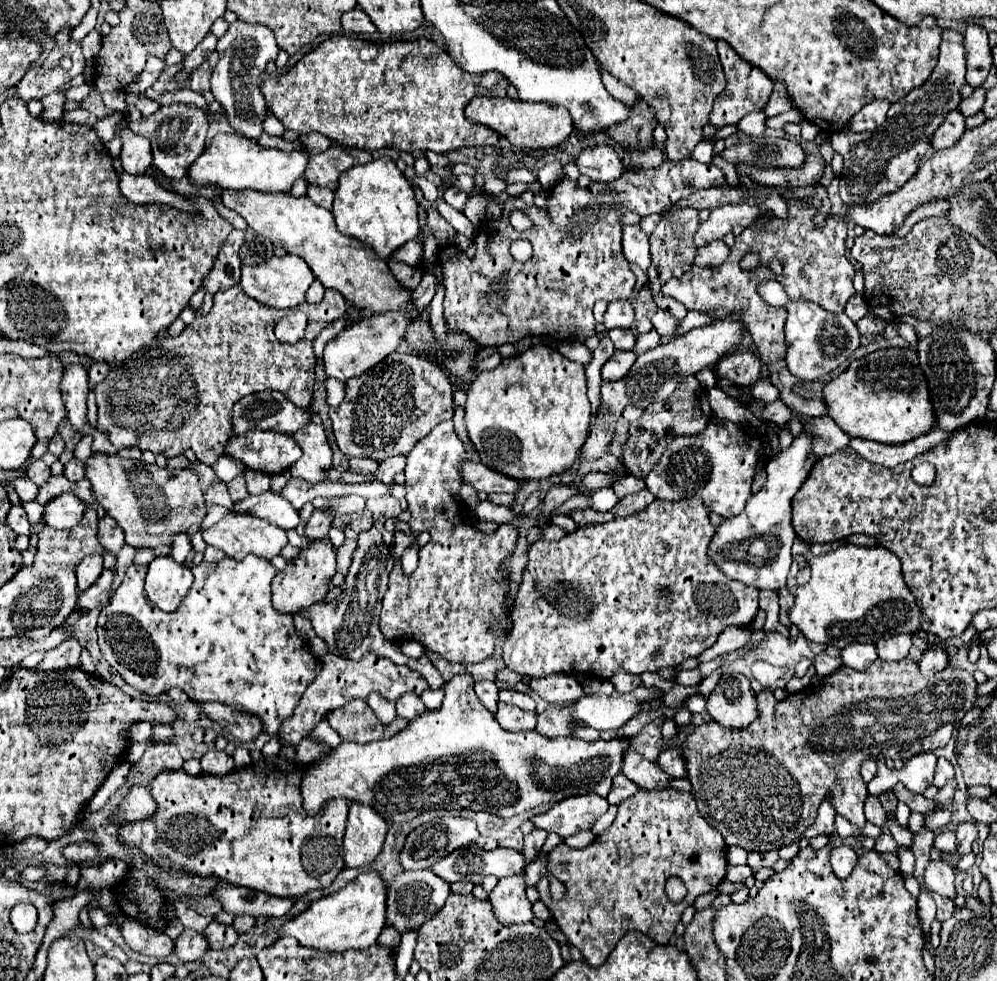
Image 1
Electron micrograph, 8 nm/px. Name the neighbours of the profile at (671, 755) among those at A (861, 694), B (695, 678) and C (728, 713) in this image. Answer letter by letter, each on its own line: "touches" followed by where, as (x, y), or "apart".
A: touches (684, 761)
B: apart
C: apart

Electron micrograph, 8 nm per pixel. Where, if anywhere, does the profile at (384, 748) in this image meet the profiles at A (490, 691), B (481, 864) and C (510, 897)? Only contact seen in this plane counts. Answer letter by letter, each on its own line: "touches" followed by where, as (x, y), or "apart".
A: touches (481, 702)
B: apart
C: apart

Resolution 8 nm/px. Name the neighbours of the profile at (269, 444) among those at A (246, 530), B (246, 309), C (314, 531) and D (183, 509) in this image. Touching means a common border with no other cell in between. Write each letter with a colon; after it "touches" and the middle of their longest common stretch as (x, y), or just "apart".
A: apart
B: touches (224, 443)
C: apart
D: apart

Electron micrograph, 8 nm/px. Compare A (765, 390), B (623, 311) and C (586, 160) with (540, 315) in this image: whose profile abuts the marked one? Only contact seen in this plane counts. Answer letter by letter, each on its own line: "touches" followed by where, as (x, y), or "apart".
A: apart
B: touches (619, 299)
C: touches (610, 180)

